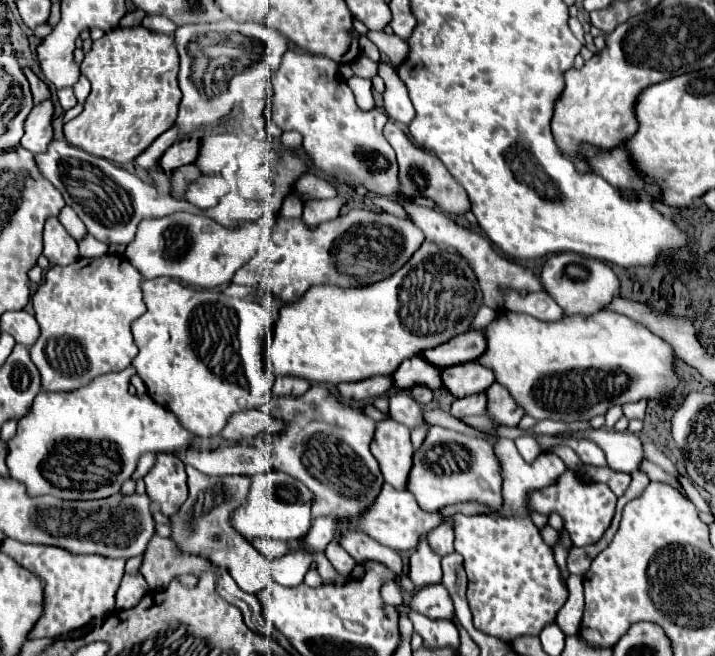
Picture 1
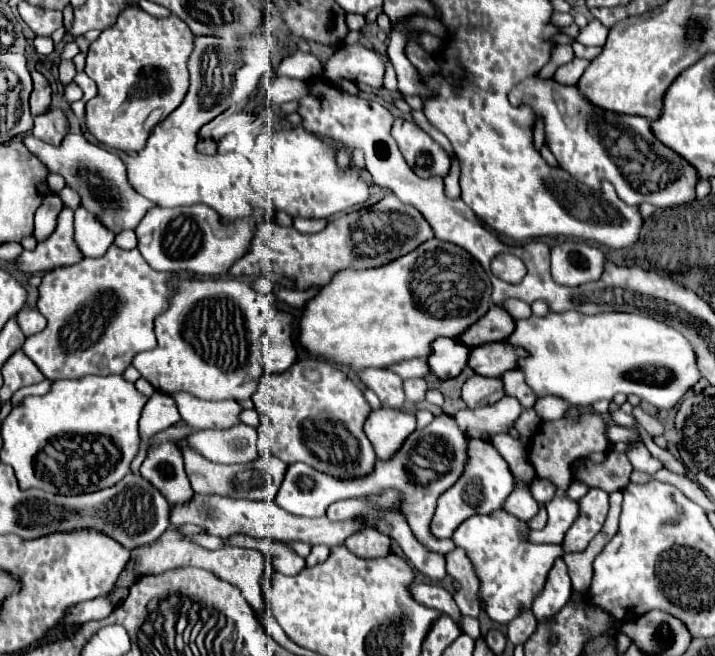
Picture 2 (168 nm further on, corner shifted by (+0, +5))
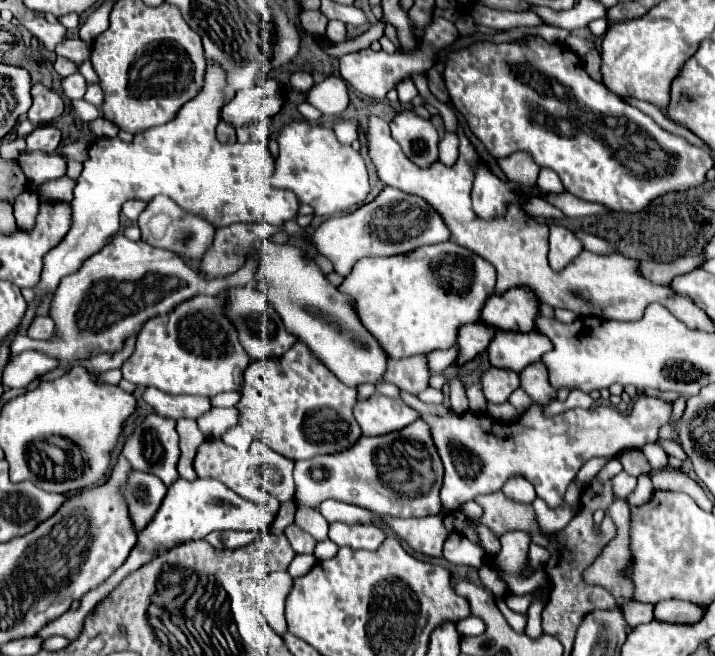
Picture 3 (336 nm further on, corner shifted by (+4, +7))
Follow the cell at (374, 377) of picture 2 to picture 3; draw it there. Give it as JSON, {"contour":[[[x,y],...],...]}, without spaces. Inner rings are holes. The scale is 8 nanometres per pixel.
{"contour":[[[263,240],[253,254],[257,254],[261,260],[259,272],[269,284],[267,298],[271,300],[271,306],[279,310],[287,332],[305,342],[343,384],[357,388],[361,384],[375,386],[383,382],[387,356],[375,338],[371,338],[371,334],[363,328],[363,324],[359,324],[359,318],[353,314],[349,296],[339,294],[337,288],[325,280],[323,272],[309,258],[305,258],[299,248],[289,244],[277,246],[269,240]]]}

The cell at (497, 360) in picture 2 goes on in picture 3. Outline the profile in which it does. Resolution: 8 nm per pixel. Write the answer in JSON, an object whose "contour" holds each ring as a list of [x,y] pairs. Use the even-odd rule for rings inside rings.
{"contour":[[[495,332],[487,354],[491,366],[521,372],[525,366],[539,362],[543,352],[549,350],[551,342],[547,342],[545,336],[539,336],[539,332]]]}

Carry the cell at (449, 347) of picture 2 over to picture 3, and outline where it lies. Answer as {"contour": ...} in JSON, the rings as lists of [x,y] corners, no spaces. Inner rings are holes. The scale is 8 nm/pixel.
{"contour":[[[467,324],[459,328],[459,336],[457,336],[457,348],[461,352],[461,356],[457,358],[457,362],[453,362],[453,366],[463,366],[469,360],[473,360],[477,354],[481,354],[487,344],[491,342],[491,336],[495,334],[493,328],[487,328],[483,324]]]}

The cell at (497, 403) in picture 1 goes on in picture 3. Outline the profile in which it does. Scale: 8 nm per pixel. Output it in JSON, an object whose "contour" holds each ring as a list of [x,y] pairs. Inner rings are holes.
{"contour":[[[541,362],[527,366],[523,372],[519,372],[519,378],[521,388],[535,404],[549,404],[551,400],[555,400],[555,390],[551,388],[551,384],[547,384],[547,372]]]}

